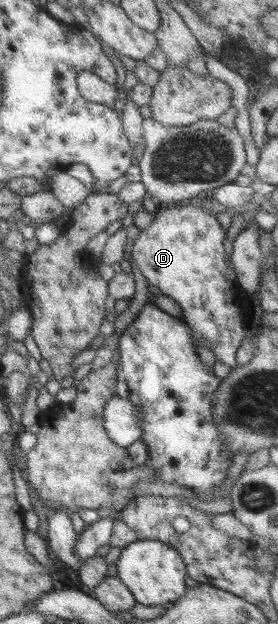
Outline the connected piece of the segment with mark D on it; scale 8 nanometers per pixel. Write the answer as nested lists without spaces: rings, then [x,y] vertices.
[[[227,183],[212,192],[184,204],[160,205],[157,211],[157,218],[149,227],[139,230],[136,239],[133,240],[133,249],[131,256],[133,264],[141,270],[141,274],[145,276],[148,284],[157,286],[161,294],[170,296],[177,302],[183,312],[181,320],[185,326],[189,328],[191,340],[195,347],[198,346],[199,339],[203,339],[204,343],[211,346],[211,352],[216,356],[216,360],[225,364],[232,369],[237,367],[235,354],[242,345],[244,340],[244,328],[249,328],[257,319],[253,319],[251,293],[243,290],[239,284],[233,284],[226,279],[228,273],[228,264],[226,261],[227,252],[223,249],[223,240],[226,237],[226,230],[217,221],[215,215],[203,211],[201,204],[207,199],[215,199],[223,204],[225,198],[259,198],[257,193],[250,186],[241,186],[236,183]]]

